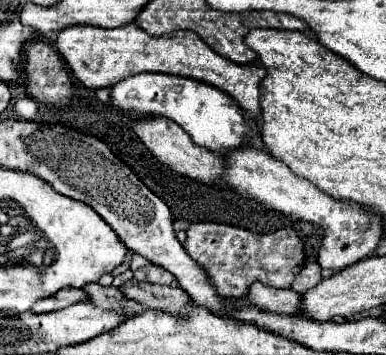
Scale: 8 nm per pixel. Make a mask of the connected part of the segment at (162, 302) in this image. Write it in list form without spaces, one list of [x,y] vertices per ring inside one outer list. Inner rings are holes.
[[[129,279],[119,289],[125,295],[125,299],[133,299],[133,301],[141,303],[145,309],[161,309],[161,311],[183,313],[187,303],[189,303],[189,295],[181,287],[175,287],[175,285],[133,283]]]

